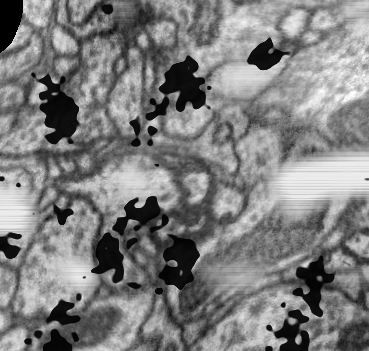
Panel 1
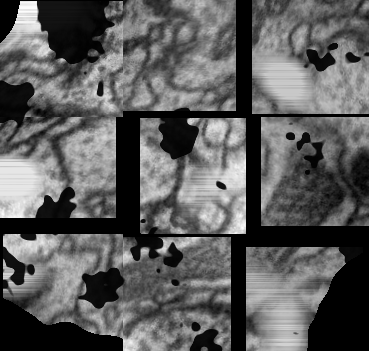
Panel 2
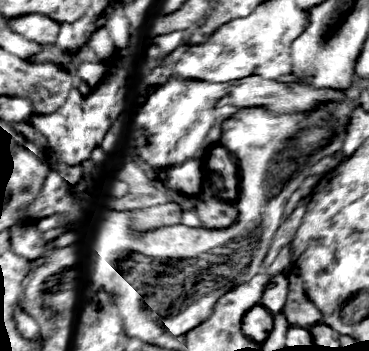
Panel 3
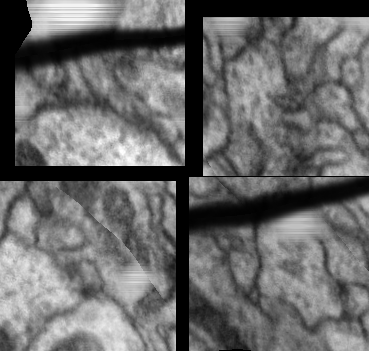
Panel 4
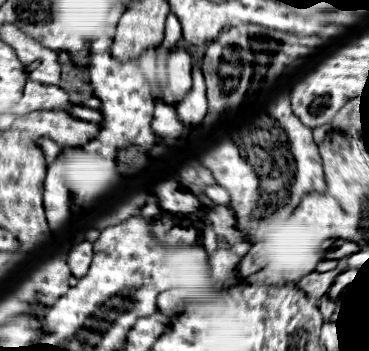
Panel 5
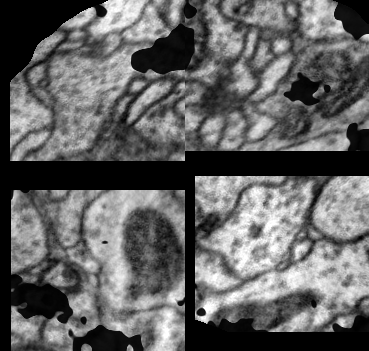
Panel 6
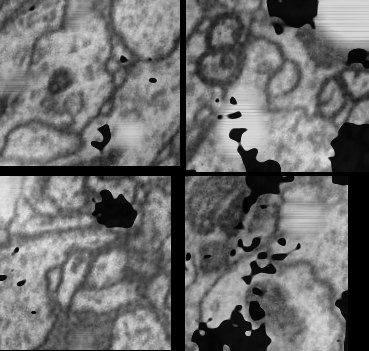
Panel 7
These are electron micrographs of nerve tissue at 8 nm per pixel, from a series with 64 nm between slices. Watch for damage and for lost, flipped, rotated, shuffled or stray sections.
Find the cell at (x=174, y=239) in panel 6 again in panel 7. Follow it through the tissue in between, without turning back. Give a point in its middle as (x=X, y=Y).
(x=276, y=317)

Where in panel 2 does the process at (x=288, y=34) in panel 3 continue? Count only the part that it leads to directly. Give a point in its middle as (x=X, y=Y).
(x=19, y=213)

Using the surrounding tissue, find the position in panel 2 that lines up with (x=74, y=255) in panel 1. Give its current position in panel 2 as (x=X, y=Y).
(x=31, y=206)

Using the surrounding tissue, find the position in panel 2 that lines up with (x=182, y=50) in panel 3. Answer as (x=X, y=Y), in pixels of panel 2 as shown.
(x=32, y=141)

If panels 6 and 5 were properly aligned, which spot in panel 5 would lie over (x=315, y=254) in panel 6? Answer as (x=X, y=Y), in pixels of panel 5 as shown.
(x=100, y=256)

